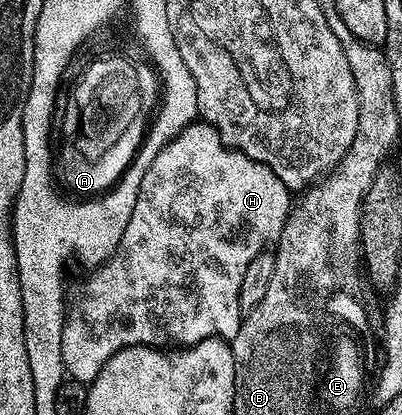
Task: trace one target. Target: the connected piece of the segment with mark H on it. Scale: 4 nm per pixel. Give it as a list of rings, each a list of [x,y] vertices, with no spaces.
[[[210,125],[187,126],[155,155],[116,252],[97,271],[81,310],[65,322],[66,374],[75,381],[91,382],[113,355],[136,345],[188,347],[209,338],[232,339],[243,320],[239,305],[243,275],[248,264],[280,238],[291,212],[289,197],[291,191],[271,167],[223,144]]]

